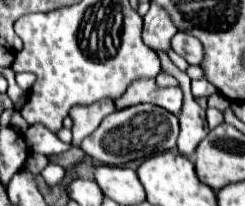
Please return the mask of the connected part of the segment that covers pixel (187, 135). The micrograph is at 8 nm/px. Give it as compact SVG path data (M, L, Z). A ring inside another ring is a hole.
M191 87L183 89L183 93L185 93L185 101L183 101L183 111L179 115L181 133L179 133L177 149L179 149L181 155L193 157L195 147L209 133L209 127L207 127L207 119L205 119L205 109L201 109L195 103L195 99L191 95Z

